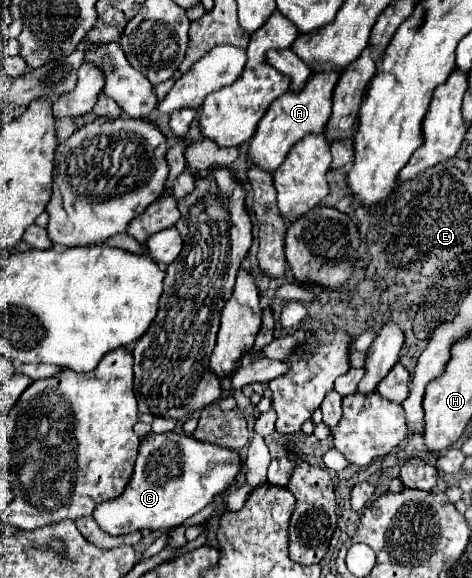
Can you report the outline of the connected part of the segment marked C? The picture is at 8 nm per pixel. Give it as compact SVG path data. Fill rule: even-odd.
M165 432L147 434L141 440L135 472L125 492L95 508L93 518L101 530L111 536L137 530L173 530L195 516L217 494L229 490L241 472L241 456L235 450L195 440L193 436Z

